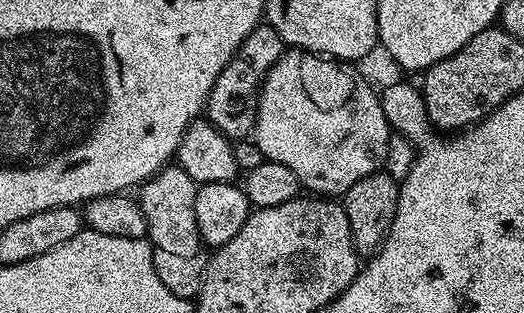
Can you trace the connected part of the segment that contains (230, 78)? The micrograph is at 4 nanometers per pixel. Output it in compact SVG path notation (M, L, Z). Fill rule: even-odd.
M262 24L253 29L251 36L247 36L247 40L243 40L235 56L231 56L223 72L219 72L219 80L215 80L209 98L205 102L204 113L207 115L207 121L216 130L223 132L225 138L245 140L252 135L253 125L257 119L257 96L261 83L286 49L279 32L275 32L275 28L271 25Z

